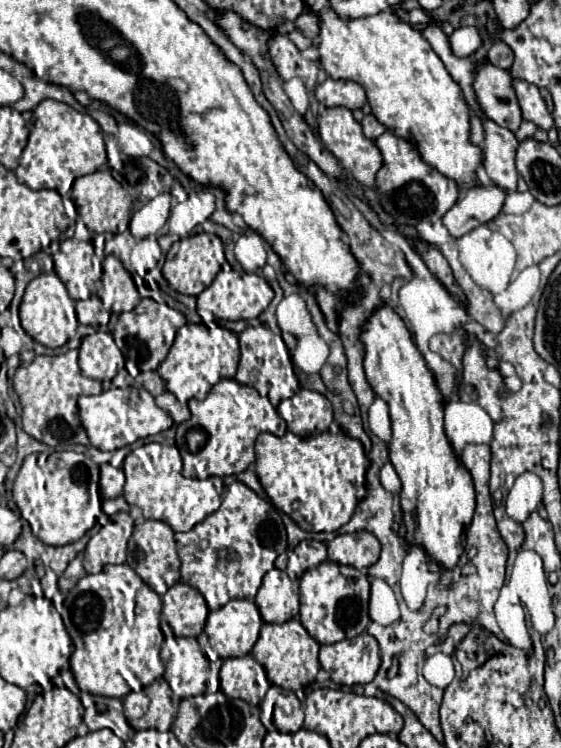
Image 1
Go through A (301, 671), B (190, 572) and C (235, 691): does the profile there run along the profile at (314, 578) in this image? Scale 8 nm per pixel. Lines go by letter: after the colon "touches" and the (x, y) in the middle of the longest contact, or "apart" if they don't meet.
A: touches (308, 632)
B: apart
C: apart

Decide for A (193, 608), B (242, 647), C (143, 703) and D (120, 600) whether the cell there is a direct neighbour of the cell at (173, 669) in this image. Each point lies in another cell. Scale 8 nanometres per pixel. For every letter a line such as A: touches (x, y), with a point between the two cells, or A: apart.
A: touches (190, 636)
B: touches (208, 641)
C: touches (170, 688)
D: touches (162, 658)

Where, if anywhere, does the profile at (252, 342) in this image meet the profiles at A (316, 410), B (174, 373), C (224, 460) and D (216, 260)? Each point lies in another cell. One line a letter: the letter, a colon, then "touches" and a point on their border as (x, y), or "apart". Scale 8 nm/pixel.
A: touches (290, 396)
B: touches (239, 355)
C: touches (256, 391)
D: apart

